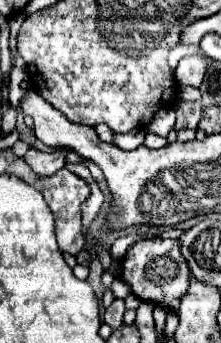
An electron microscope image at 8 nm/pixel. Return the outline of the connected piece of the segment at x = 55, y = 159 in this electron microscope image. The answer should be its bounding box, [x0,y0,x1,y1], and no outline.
[25,148,67,176]

